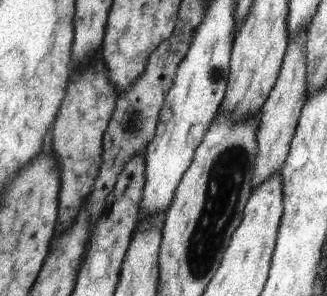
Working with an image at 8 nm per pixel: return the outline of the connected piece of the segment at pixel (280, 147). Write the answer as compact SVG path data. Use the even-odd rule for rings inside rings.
M305 29L298 39L287 46L276 84L270 91L268 100L262 105L256 133L257 155L251 178L253 190L281 171L287 159L302 107L308 97L307 60L305 59L307 32L308 29Z

